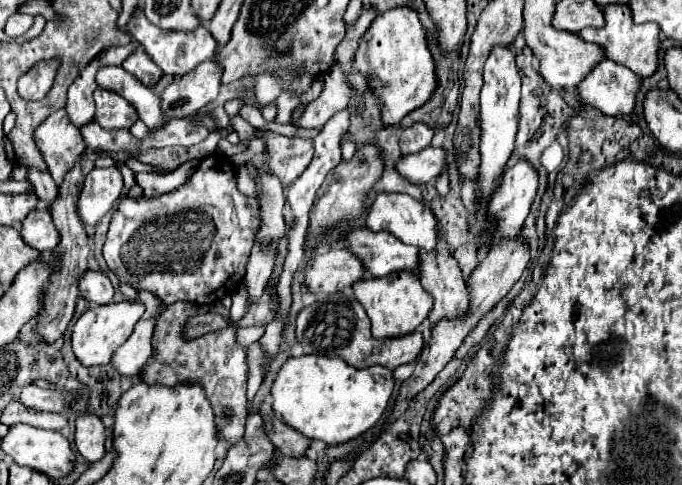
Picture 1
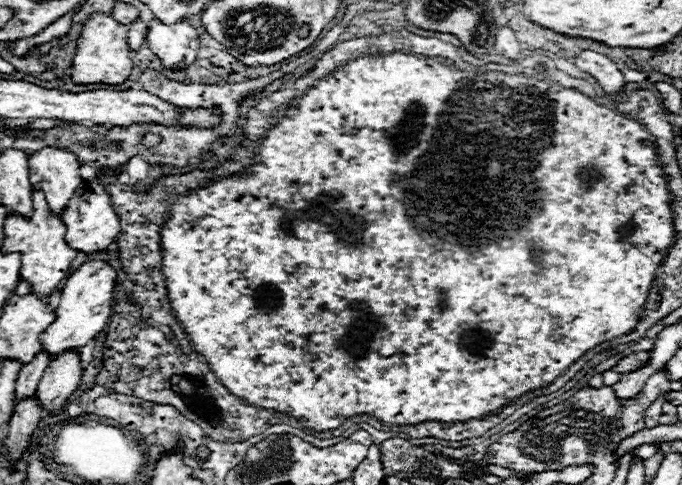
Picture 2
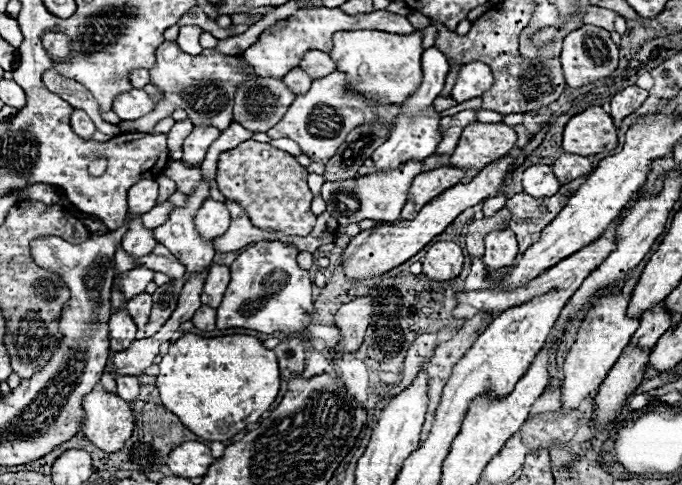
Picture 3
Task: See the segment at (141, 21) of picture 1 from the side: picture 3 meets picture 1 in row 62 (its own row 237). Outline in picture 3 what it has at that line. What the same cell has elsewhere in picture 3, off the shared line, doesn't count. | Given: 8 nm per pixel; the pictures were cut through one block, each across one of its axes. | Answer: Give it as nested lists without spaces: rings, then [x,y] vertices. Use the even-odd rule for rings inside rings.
[[[202,180],[202,184],[196,188],[196,192],[188,196],[186,206],[176,208],[176,210],[170,214],[170,220],[168,220],[164,226],[154,228],[154,236],[156,236],[156,240],[158,240],[160,244],[164,244],[164,246],[166,246],[166,248],[168,248],[168,250],[180,260],[180,264],[186,268],[184,280],[190,280],[190,276],[194,276],[194,274],[198,274],[198,272],[204,272],[204,270],[212,264],[212,256],[214,256],[212,242],[202,240],[200,234],[198,234],[196,228],[194,228],[194,222],[192,222],[196,210],[200,208],[200,204],[202,204],[208,196],[210,196],[210,184],[208,184],[208,180]]]

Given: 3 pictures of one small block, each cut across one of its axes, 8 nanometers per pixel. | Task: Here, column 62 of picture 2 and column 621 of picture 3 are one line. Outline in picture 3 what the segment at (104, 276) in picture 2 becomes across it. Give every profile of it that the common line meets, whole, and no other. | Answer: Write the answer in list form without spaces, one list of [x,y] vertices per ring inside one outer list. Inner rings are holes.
[[[612,288],[608,294],[600,296],[586,310],[586,320],[582,322],[574,346],[566,354],[564,362],[564,380],[562,380],[562,412],[576,410],[578,404],[590,394],[596,392],[602,380],[608,376],[610,368],[628,346],[628,340],[636,332],[640,318],[630,318],[626,314],[630,304],[630,294],[622,294],[622,288]]]

